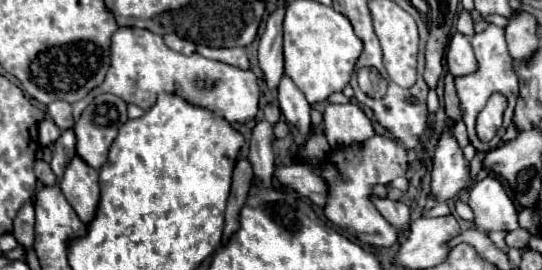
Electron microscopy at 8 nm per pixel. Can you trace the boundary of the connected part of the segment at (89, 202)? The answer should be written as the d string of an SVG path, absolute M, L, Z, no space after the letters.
M75 156L69 162L59 186L77 216L87 224L93 218L99 202L99 172Z

